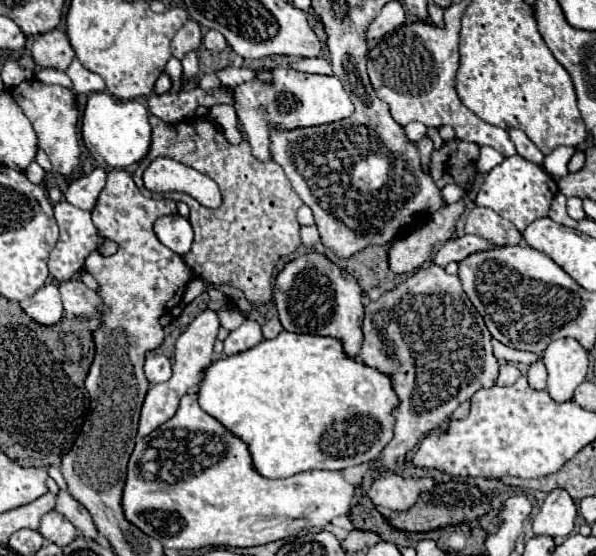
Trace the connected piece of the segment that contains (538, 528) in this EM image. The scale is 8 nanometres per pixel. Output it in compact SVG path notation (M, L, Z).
M555 489L543 501L539 513L533 517L533 533L547 537L567 537L573 531L577 507L569 493Z

